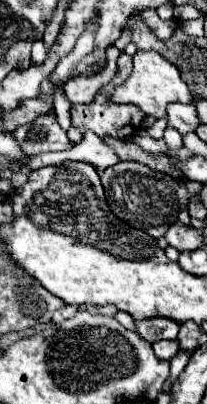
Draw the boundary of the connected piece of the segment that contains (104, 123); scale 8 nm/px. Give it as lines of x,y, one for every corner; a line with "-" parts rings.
122,53
117,60
117,73
108,85
100,89
100,93
96,95
96,99
90,105
72,105
72,125
82,135
86,131
94,131
100,139
106,139
106,137
112,137
112,139
128,139
128,137
132,137
140,129
140,125
142,125
142,121
144,121
146,115
138,107
134,107
134,105
116,105
116,103
112,103
112,99
108,95
108,93
114,91
116,86
125,82
131,74
132,68
132,57

